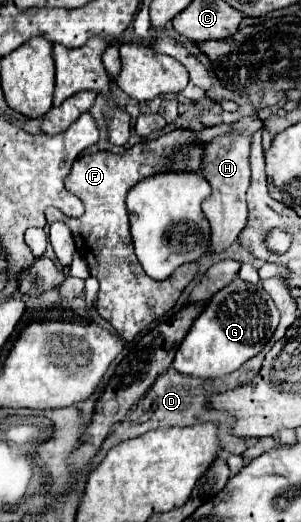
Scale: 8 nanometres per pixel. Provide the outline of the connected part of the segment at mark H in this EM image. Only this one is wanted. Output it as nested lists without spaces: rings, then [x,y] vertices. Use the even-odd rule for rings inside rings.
[[[225,134],[207,142],[207,152],[203,156],[203,176],[209,180],[213,194],[203,202],[203,212],[213,230],[213,250],[225,250],[245,228],[247,224],[247,206],[245,206],[245,192],[249,188],[249,144],[251,136],[241,134]]]

